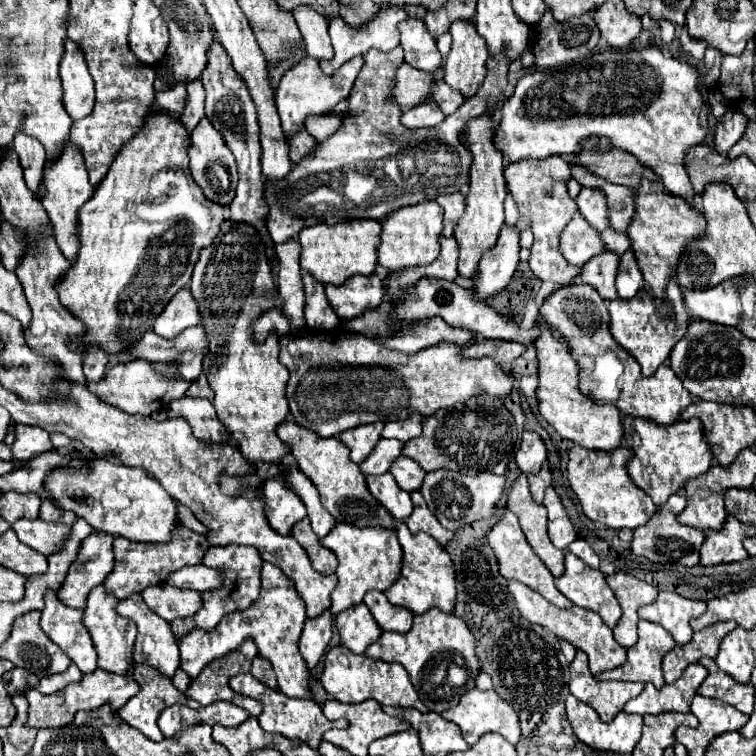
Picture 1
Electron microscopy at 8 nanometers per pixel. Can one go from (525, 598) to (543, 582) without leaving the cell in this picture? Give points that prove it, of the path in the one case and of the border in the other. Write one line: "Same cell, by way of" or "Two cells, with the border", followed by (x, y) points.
Two cells, with the border (509, 581), (522, 582), (522, 584), (531, 588), (534, 592), (538, 592), (548, 602), (558, 607)

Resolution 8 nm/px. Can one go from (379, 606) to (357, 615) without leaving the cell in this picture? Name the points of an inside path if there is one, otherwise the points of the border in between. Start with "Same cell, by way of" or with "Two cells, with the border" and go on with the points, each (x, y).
Two cells, with the border (363, 603), (366, 604), (366, 606), (370, 609), (370, 612), (372, 613), (374, 620), (376, 620), (378, 626), (380, 626), (380, 628), (383, 631)

